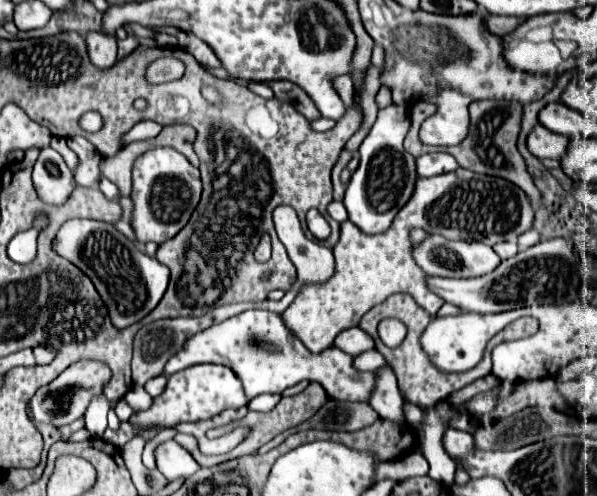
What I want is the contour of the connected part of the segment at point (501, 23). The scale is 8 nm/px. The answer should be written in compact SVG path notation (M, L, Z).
M487 16L485 18L485 28L495 36L505 36L505 34L513 32L513 28L517 28L517 24L521 24L521 20L513 20L509 16Z

